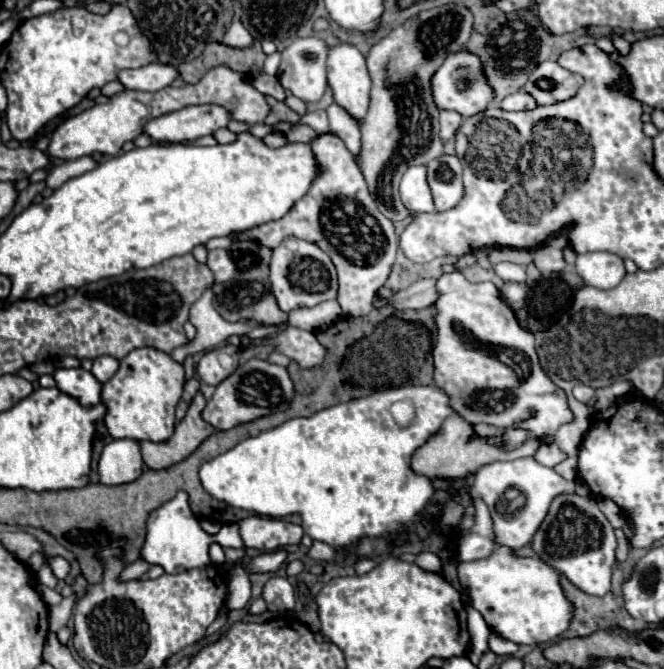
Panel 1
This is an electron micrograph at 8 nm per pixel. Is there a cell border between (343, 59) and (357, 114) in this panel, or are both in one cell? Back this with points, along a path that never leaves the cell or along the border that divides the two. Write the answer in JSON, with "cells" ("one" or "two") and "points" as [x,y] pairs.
{"cells":"one","points":[[353,85]]}

